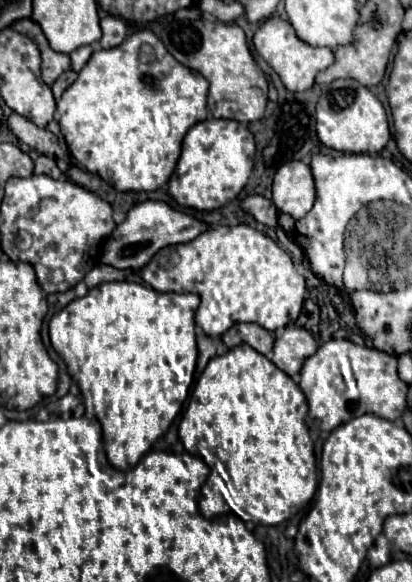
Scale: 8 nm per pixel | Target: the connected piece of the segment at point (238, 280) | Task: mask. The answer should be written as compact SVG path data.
M217 226L195 240L159 250L139 276L157 292L195 292L201 296L195 324L211 338L225 334L235 322L255 322L271 332L297 320L307 285L291 256L265 232L249 226Z

